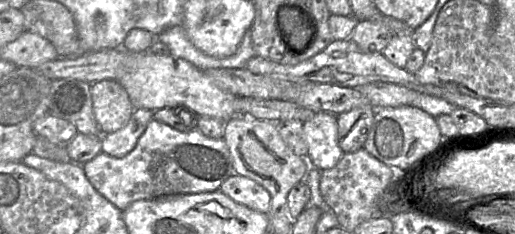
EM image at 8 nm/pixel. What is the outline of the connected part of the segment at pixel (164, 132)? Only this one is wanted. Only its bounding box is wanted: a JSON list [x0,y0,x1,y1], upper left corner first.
[82,118,237,211]

